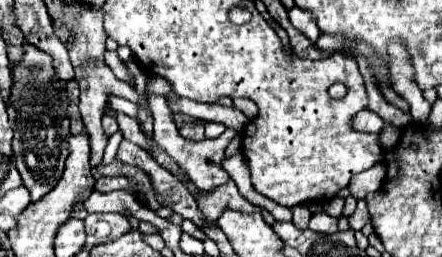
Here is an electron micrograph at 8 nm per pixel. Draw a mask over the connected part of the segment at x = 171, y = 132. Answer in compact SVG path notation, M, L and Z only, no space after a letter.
M146 95L146 99L148 99L152 115L154 115L154 133L152 133L154 143L158 143L158 147L162 147L186 171L190 181L202 191L208 191L212 187L218 187L218 185L226 183L228 173L220 167L220 163L224 158L224 152L228 144L240 133L232 129L226 129L222 135L214 139L206 139L206 141L198 141L198 143L186 141L176 129L174 115L172 115L172 109L168 107L168 101L164 97L158 97L158 95Z

